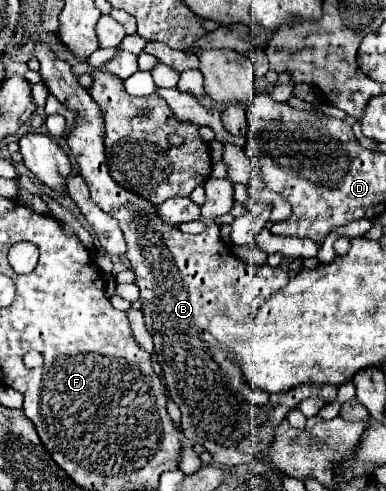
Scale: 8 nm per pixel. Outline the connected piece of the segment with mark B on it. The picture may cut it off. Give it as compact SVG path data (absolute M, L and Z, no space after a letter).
M35 41L33 45L33 55L41 65L39 71L49 93L75 115L67 145L91 191L91 201L101 211L113 215L125 235L127 259L135 273L135 285L141 291L139 301L143 303L145 325L153 335L169 397L181 409L183 435L189 441L201 443L213 455L215 463L227 467L251 463L259 453L271 447L275 429L303 399L319 395L329 403L337 395L337 387L329 385L301 385L281 395L257 391L247 385L241 369L233 365L231 355L207 331L209 319L217 313L231 315L239 321L251 311L257 311L273 291L287 285L289 273L283 267L267 265L251 265L251 271L247 271L247 263L229 253L229 247L221 239L219 225L209 223L205 231L197 235L183 233L177 225L169 225L157 215L157 205L121 187L109 175L101 109L81 85L77 87L77 79L67 61L59 59L45 41Z

